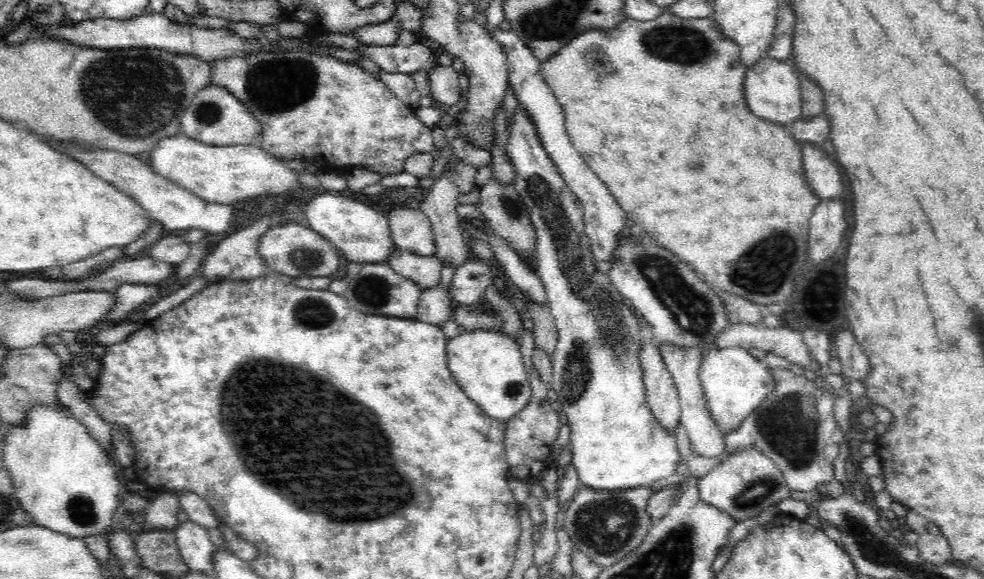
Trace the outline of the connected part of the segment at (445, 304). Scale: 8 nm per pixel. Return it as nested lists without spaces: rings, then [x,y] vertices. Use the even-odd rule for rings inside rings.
[[[441,284],[435,288],[421,290],[421,297],[414,318],[428,324],[444,324],[452,317],[453,300],[449,297],[449,289]]]

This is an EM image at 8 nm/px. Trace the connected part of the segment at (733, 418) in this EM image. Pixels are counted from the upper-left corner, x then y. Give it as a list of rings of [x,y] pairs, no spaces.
[[[738,347],[712,349],[706,353],[699,366],[699,379],[712,420],[724,436],[736,430],[742,420],[767,399],[775,385],[770,367],[750,355],[747,349]]]

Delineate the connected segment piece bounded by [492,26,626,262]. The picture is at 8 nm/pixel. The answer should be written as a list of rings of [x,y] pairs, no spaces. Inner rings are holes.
[[[498,26],[492,33],[494,40],[502,45],[508,61],[508,83],[519,105],[527,112],[535,126],[542,147],[549,154],[558,172],[563,176],[568,188],[578,197],[583,208],[585,233],[588,235],[591,251],[596,262],[610,260],[615,255],[621,230],[626,226],[626,216],[616,204],[608,188],[596,178],[596,173],[584,162],[584,158],[574,149],[565,127],[565,116],[558,99],[542,77],[542,62],[526,46],[514,31],[504,31]]]

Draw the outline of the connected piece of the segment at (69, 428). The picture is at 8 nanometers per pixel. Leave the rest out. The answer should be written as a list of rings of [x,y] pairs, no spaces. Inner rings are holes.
[[[44,403],[35,404],[26,414],[25,421],[20,425],[11,425],[10,430],[4,432],[4,441],[2,449],[2,462],[4,463],[4,469],[9,472],[11,476],[11,482],[13,485],[16,499],[19,501],[21,508],[30,514],[32,524],[42,526],[43,528],[50,528],[50,531],[66,533],[66,535],[72,538],[83,539],[85,536],[93,534],[103,534],[104,539],[107,542],[107,536],[114,531],[109,531],[109,527],[116,521],[118,517],[118,511],[121,509],[120,502],[118,500],[118,493],[120,492],[121,484],[118,482],[118,476],[116,475],[116,467],[111,457],[106,455],[102,446],[96,441],[92,435],[88,433],[88,430],[74,417],[72,412],[62,404],[58,405],[46,405]]]

